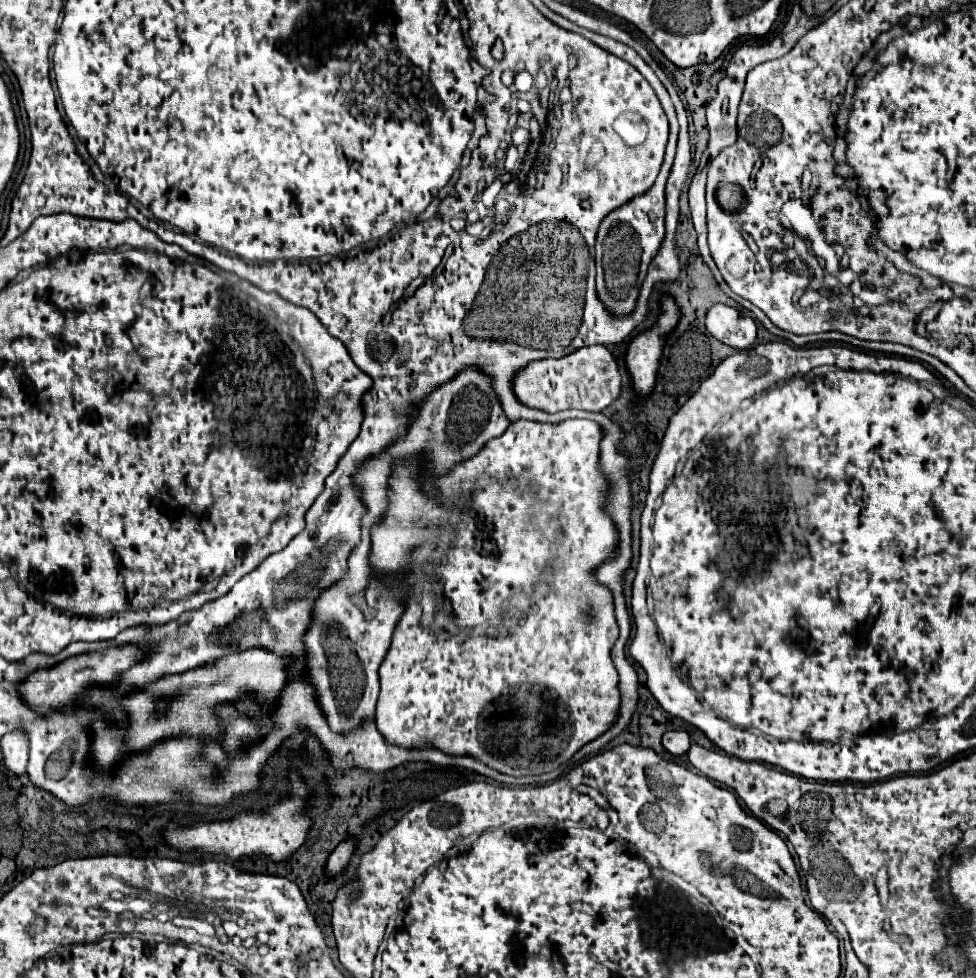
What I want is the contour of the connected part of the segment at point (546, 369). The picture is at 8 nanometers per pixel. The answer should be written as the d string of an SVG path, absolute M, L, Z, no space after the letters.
M587 346L559 360L549 358L531 362L515 378L515 394L527 406L545 412L557 412L567 408L601 412L621 396L621 374L613 354L605 346Z

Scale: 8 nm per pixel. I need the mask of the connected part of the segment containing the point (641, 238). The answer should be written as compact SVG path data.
M669 120L669 126L671 126L671 132L669 132L665 162L651 192L611 212L611 216L603 220L597 234L597 244L595 244L597 262L605 262L605 274L597 274L597 298L603 302L607 312L617 318L629 316L635 310L639 290L647 276L647 268L651 260L657 256L661 242L665 238L665 182L669 178L669 172L675 160L675 148L677 148L677 136L679 136L677 120Z

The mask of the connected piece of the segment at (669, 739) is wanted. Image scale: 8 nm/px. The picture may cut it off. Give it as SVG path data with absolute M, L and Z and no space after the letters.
M669 730L663 734L663 746L671 756L683 756L691 748L691 738L685 730Z

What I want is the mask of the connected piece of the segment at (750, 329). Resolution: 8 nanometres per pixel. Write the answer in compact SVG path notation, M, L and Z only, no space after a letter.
M715 304L709 308L705 326L717 340L737 350L749 348L757 338L755 320L743 318L739 310L725 304Z

